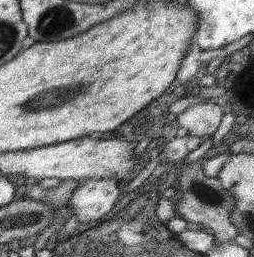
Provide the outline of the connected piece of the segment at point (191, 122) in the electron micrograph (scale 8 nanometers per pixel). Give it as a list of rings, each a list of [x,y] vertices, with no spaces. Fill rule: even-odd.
[[[211,102],[181,104],[177,110],[176,121],[179,127],[187,129],[189,135],[196,135],[202,139],[213,136],[224,115],[221,107]]]

